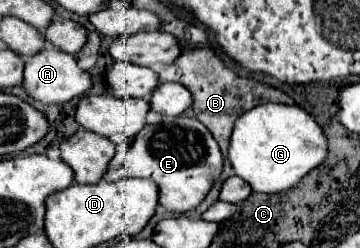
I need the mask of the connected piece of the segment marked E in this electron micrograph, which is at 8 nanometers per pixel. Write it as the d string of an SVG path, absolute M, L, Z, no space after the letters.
M180 116L172 124L148 124L144 126L134 142L120 146L112 158L104 178L108 182L124 180L130 176L152 178L160 188L160 204L170 212L194 210L210 192L214 182L220 178L224 168L224 156L212 132L206 130L196 118Z

